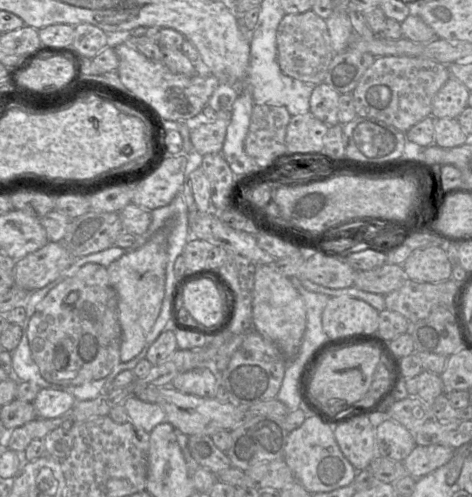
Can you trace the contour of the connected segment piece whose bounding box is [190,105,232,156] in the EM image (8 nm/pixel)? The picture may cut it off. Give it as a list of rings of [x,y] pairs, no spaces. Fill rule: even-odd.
[[[226,105],[221,108],[218,111],[216,121],[201,124],[190,131],[191,143],[198,154],[204,156],[221,153],[227,126],[230,123],[230,121],[224,119],[226,110],[232,112],[232,105]]]

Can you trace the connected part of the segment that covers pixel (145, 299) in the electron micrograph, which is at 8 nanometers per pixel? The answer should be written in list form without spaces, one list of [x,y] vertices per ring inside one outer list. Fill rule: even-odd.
[[[167,231],[155,232],[137,249],[127,252],[107,267],[107,272],[118,297],[119,321],[122,328],[121,362],[129,362],[143,349],[146,338],[162,309],[168,263]]]

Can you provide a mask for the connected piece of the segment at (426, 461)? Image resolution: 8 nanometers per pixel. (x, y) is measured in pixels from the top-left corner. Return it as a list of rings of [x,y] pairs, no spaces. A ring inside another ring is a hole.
[[[440,444],[417,445],[403,460],[407,472],[416,479],[426,476],[453,458],[455,449]]]

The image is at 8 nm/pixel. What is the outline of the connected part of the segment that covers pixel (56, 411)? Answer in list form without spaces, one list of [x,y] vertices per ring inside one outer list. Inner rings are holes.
[[[41,388],[33,402],[36,416],[44,419],[54,419],[67,416],[77,400],[66,391]]]

